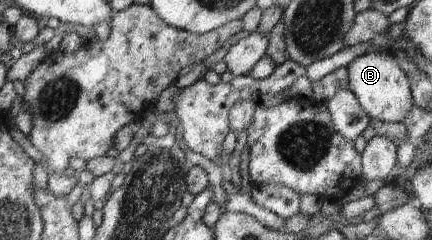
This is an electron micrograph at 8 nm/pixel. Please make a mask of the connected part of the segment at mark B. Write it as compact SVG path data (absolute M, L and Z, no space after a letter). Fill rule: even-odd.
M382 49L368 50L355 57L347 66L347 87L357 97L363 110L371 119L386 123L403 123L404 118L414 105L410 82L407 75L399 68L391 51Z

